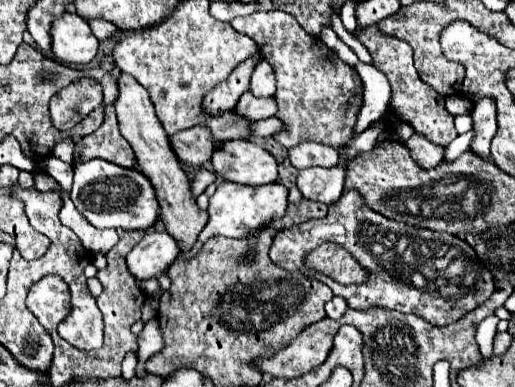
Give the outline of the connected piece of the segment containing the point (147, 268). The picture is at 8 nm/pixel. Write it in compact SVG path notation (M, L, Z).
M150 230L144 234L142 242L130 250L126 258L128 270L138 282L158 278L178 254L178 244L164 230Z

